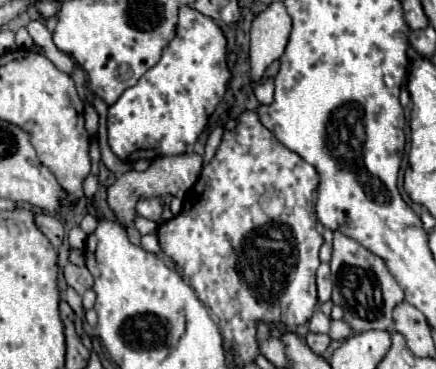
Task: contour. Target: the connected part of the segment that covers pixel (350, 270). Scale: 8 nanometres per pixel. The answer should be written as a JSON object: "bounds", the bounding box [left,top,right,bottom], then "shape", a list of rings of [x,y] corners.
{"bounds":[332,232,404,332],"shape":[[[334,232],[334,248],[332,248],[332,302],[342,306],[344,320],[352,326],[354,332],[368,330],[390,330],[392,328],[392,310],[396,304],[404,300],[404,292],[388,272],[382,258],[368,252],[356,240],[344,236],[342,232]]]}

